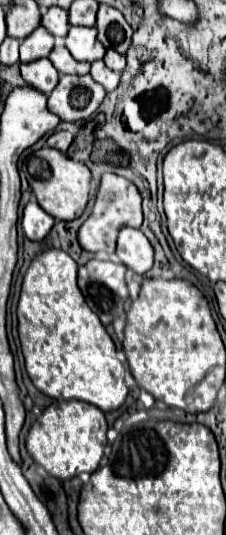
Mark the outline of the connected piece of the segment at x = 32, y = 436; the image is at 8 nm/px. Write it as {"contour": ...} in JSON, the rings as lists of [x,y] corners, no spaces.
{"contour":[[[74,400],[56,402],[54,406],[48,406],[32,424],[26,436],[26,448],[50,476],[70,480],[82,472],[92,474],[98,468],[106,448],[106,430],[108,422],[100,408]]]}

